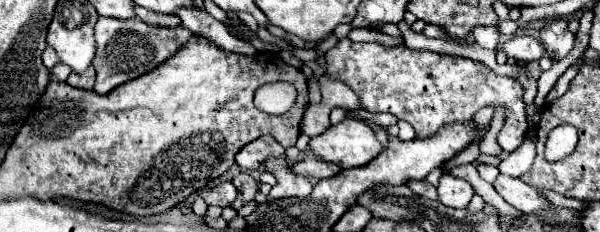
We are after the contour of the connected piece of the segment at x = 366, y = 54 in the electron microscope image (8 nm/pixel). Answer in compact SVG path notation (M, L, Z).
M349 38L339 40L339 44L327 52L325 60L327 76L349 84L363 108L369 112L389 112L409 122L417 138L427 138L445 124L469 122L479 108L489 104L507 108L507 122L497 138L505 152L513 152L524 141L529 129L525 104L521 100L521 84L513 78L497 76L481 62L427 50L409 50L407 46L387 48L377 42L355 44Z

